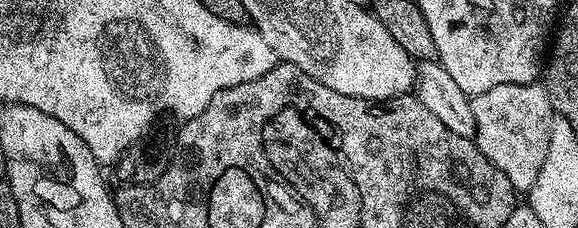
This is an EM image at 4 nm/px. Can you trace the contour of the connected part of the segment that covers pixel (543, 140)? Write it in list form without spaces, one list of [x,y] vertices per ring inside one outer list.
[[[540,81],[527,84],[499,84],[495,88],[487,88],[487,92],[479,92],[470,97],[471,112],[475,116],[475,138],[481,146],[483,156],[511,180],[513,189],[518,192],[528,192],[539,176],[539,168],[543,168],[543,160],[547,156],[547,148],[551,140],[551,128],[555,111],[549,92]]]

